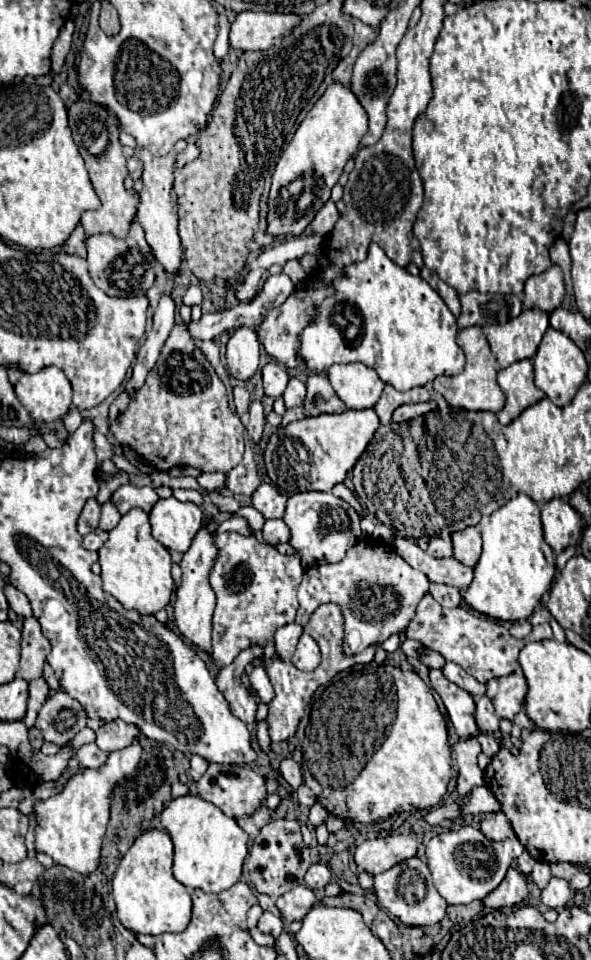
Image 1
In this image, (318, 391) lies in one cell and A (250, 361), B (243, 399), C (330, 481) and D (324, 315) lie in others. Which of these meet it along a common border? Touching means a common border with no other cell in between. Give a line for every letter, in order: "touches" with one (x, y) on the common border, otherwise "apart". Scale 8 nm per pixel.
A: apart
B: apart
C: touches (327, 413)
D: touches (317, 373)

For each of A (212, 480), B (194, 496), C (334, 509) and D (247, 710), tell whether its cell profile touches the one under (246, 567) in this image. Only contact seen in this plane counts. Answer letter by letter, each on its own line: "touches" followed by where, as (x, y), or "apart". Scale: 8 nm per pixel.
A: apart
B: apart
C: touches (300, 561)
D: touches (239, 653)

